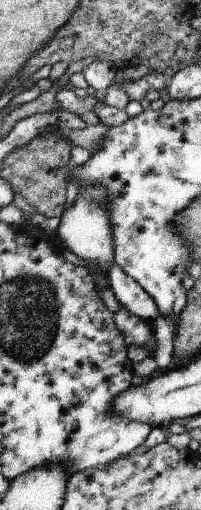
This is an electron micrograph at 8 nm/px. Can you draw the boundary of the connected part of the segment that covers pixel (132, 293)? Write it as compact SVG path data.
M116 264L112 265L108 271L108 285L117 301L127 307L132 315L150 323L159 316L158 306L152 297Z

